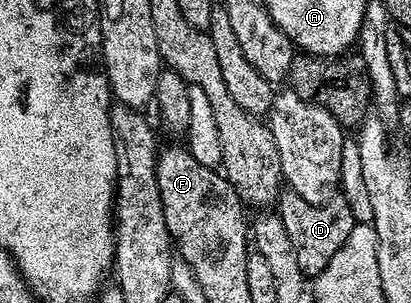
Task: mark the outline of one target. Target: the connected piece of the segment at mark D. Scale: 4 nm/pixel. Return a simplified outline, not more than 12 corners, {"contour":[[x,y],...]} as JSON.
{"contour":[[281,191],[281,218],[306,276],[328,268],[356,225],[349,205]]}

